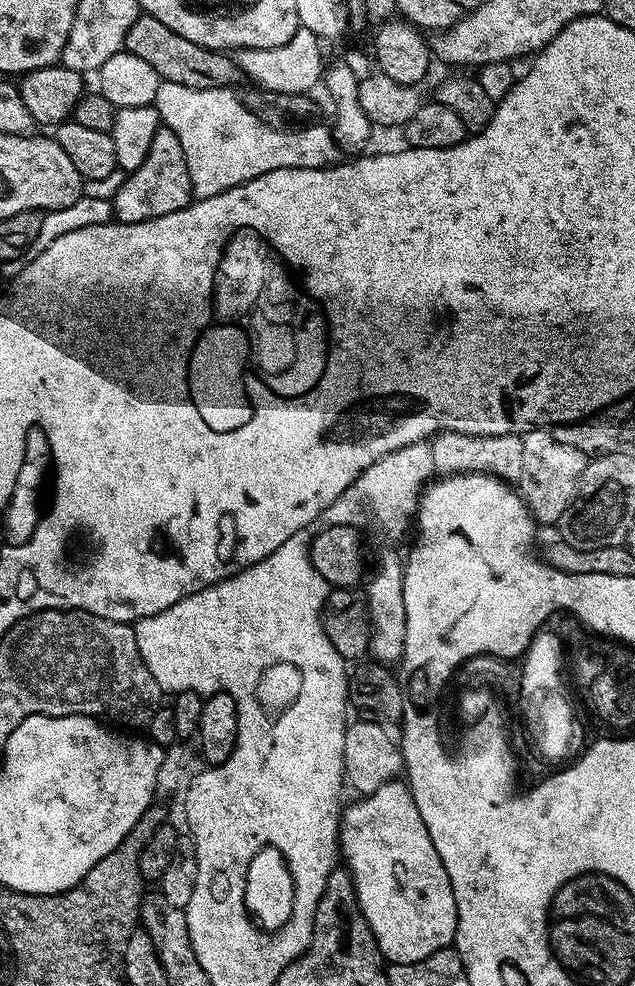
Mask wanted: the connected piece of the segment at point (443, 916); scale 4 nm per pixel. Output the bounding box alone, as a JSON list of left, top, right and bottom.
[337,780,460,967]

